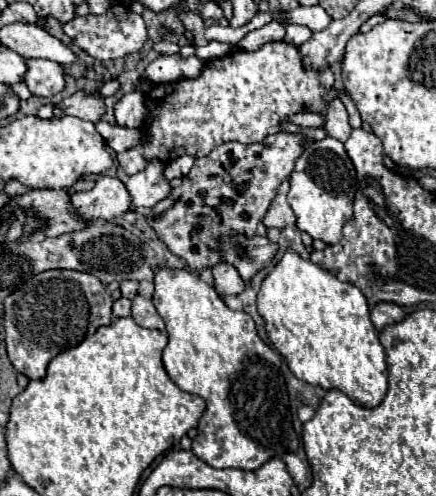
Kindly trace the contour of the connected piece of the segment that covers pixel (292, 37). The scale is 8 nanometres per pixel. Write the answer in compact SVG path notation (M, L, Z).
M287 25L287 33L285 33L285 41L299 47L301 43L305 43L311 37L311 29L301 27L301 25Z

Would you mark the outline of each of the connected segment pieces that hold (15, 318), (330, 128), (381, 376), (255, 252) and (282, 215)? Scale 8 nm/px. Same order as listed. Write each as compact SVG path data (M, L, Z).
M43 271L5 299L5 343L13 367L29 379L43 379L49 361L77 347L99 327L111 325L113 299L105 285L91 273Z
M333 99L327 107L327 113L325 113L325 129L329 133L329 137L345 143L345 139L349 139L351 135L351 125L349 125L349 119L347 119L347 109L345 105L341 103L341 99Z
M287 249L275 269L263 279L257 295L257 309L265 321L269 341L285 357L297 379L323 389L339 389L355 403L365 407L375 407L385 399L389 385L387 355L379 343L375 327L371 325L367 299L357 287L351 283L341 283L335 275L329 275L329 271L301 259L293 249Z
M235 235L231 239L221 239L221 243L227 251L225 261L231 263L245 281L251 279L259 269L267 267L277 253L277 243L259 235L251 239Z
M283 181L267 215L263 217L263 225L265 227L277 227L277 229L285 229L289 225L295 225L295 215L287 203L287 191L289 191L289 181Z

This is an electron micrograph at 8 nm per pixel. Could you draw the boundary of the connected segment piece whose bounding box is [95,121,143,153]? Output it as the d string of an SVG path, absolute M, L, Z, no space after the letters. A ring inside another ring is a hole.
M103 121L97 123L95 127L97 127L99 135L107 141L107 145L117 153L131 149L133 145L141 143L141 139L143 139L143 133L139 129L125 129L125 127L117 127L117 125L103 123Z

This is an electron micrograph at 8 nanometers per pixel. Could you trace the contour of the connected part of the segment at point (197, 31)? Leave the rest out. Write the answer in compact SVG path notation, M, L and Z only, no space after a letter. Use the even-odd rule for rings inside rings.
M183 13L183 15L181 15L181 21L183 21L185 29L191 31L191 35L193 35L193 45L207 45L208 41L203 37L205 23L203 23L201 15L195 15L195 13Z

